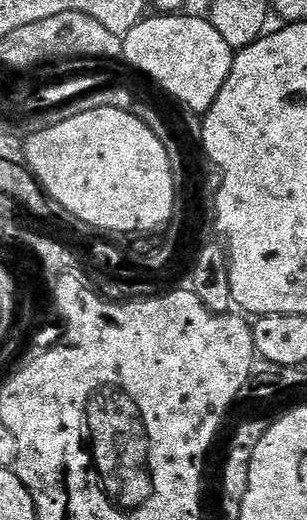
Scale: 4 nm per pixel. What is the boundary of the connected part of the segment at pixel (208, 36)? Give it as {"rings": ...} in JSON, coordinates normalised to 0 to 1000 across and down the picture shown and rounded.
{"rings":[[[469,31],[401,71],[397,115],[453,140],[495,148],[557,187],[612,202],[645,221],[671,219],[707,190],[765,119],[765,102],[730,69],[671,31]]]}

